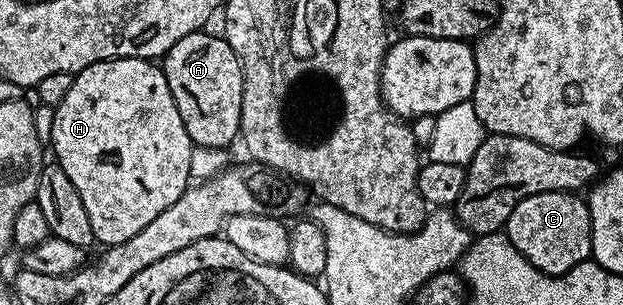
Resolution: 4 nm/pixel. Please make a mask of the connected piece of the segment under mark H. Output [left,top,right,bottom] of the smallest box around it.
[51,57,194,247]

